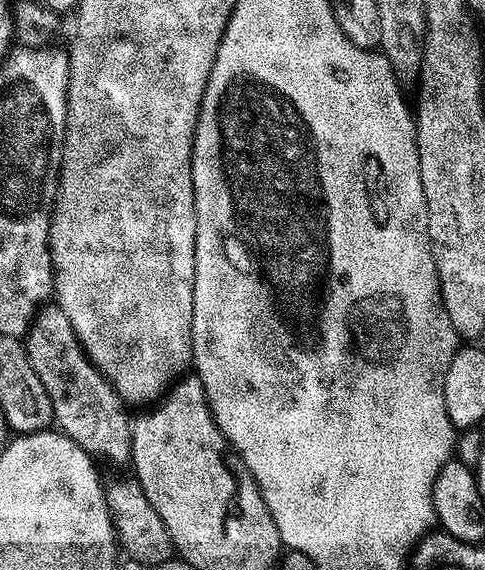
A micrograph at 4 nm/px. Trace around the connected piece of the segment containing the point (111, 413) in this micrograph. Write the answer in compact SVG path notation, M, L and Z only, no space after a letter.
M59 312L37 313L26 335L26 349L30 364L38 380L42 380L42 388L52 405L55 425L69 438L74 439L86 453L93 456L101 454L102 457L109 458L112 462L127 463L132 456L132 426L130 418L128 422L127 416L124 415L125 403L121 402L116 389L101 376L99 368L84 353L78 336L66 320L66 316Z

